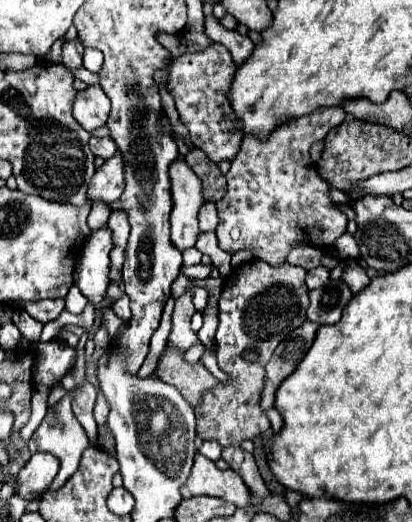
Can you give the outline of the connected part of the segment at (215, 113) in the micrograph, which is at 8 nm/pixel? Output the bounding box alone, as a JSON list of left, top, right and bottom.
[166,44,242,164]

